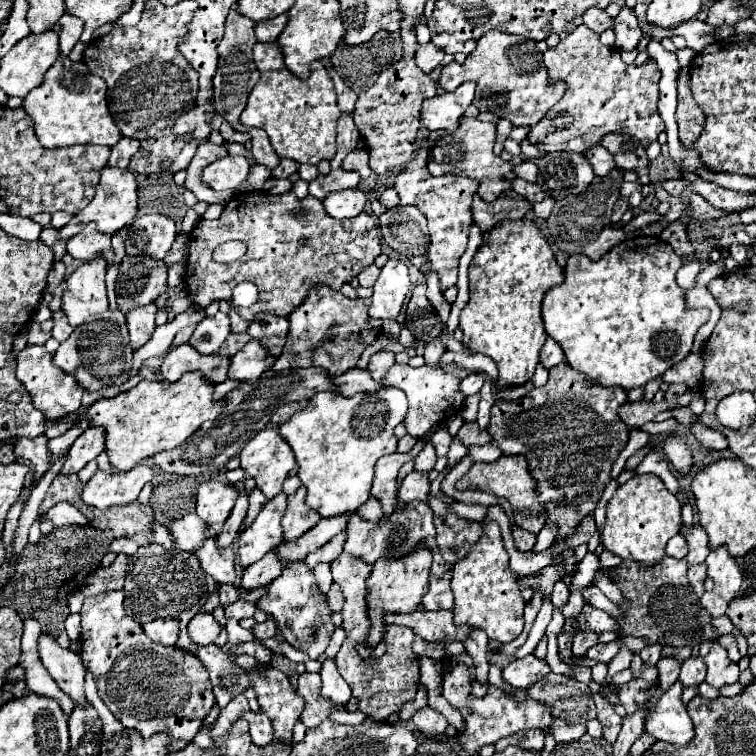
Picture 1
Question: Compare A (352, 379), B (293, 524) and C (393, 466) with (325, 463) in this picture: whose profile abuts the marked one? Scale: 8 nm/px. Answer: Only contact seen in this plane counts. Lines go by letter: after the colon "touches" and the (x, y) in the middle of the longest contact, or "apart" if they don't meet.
A: touches (360, 391)
B: touches (307, 504)
C: touches (374, 469)

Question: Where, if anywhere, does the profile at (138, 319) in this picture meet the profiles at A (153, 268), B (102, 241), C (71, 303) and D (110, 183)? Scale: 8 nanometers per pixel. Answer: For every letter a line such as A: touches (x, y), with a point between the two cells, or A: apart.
A: touches (139, 306)
B: apart
C: apart
D: apart

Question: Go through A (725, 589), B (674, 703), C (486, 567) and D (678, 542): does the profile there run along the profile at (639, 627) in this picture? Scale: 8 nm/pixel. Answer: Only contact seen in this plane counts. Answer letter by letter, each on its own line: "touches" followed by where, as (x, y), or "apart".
A: touches (704, 608)
B: apart
C: apart
D: touches (674, 557)

